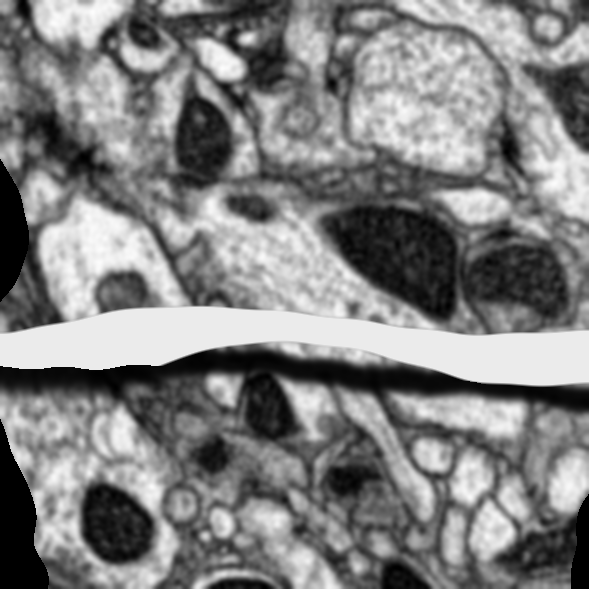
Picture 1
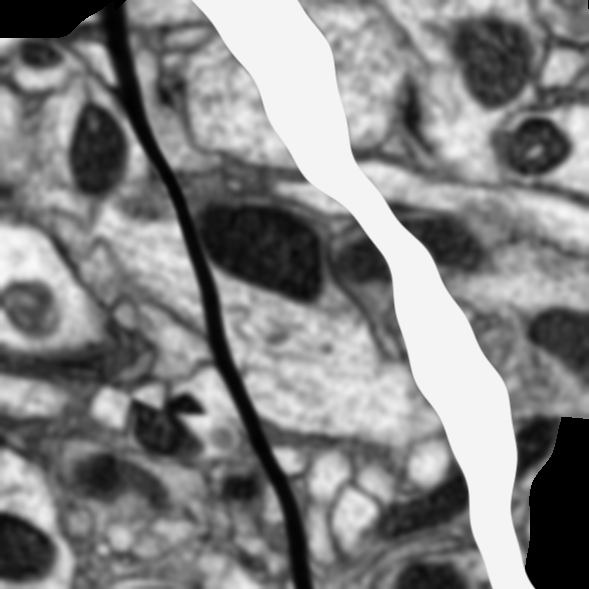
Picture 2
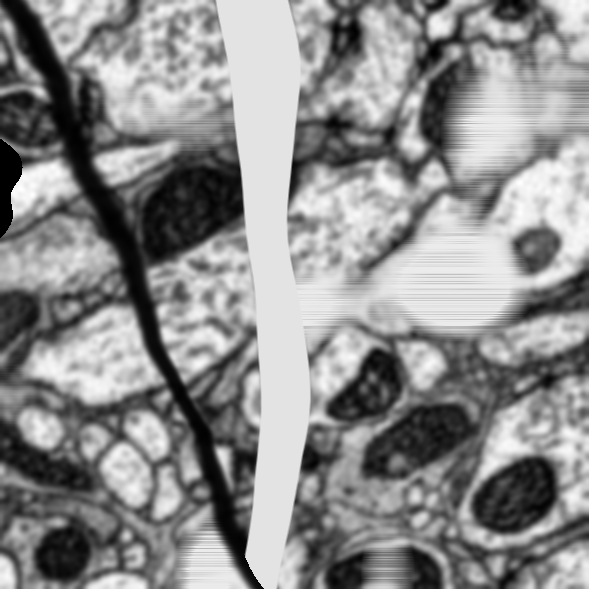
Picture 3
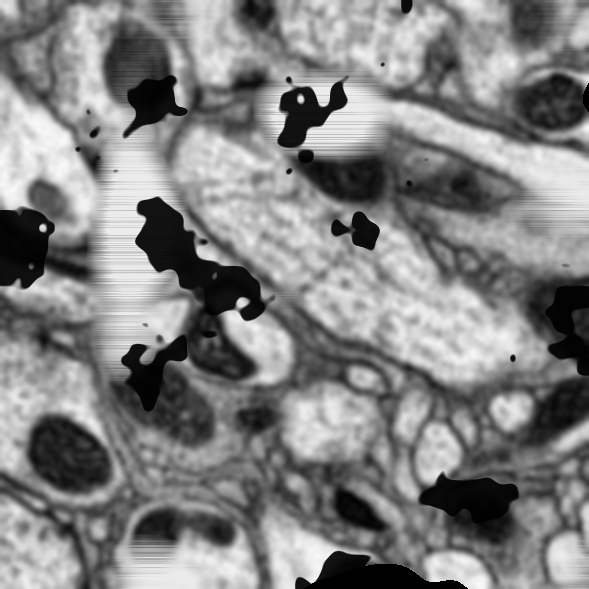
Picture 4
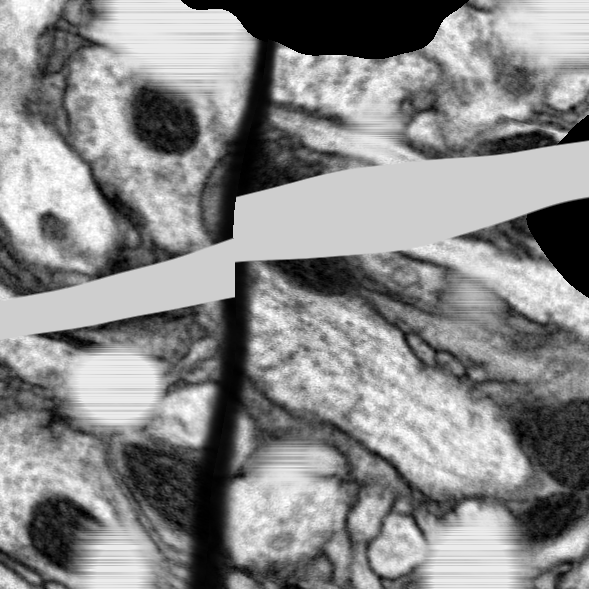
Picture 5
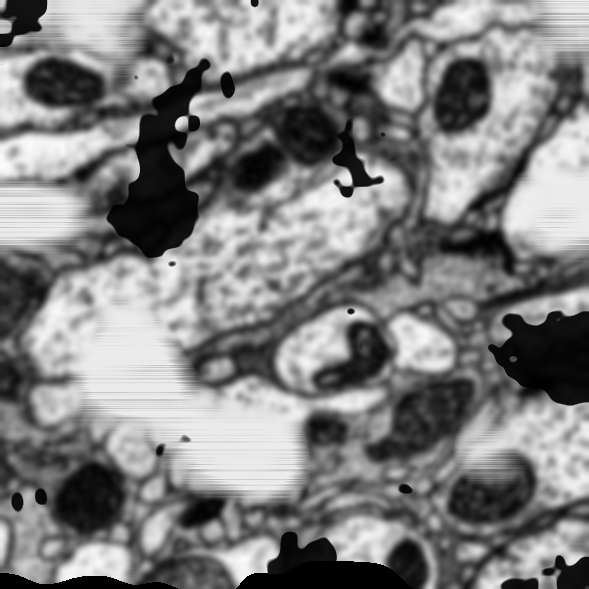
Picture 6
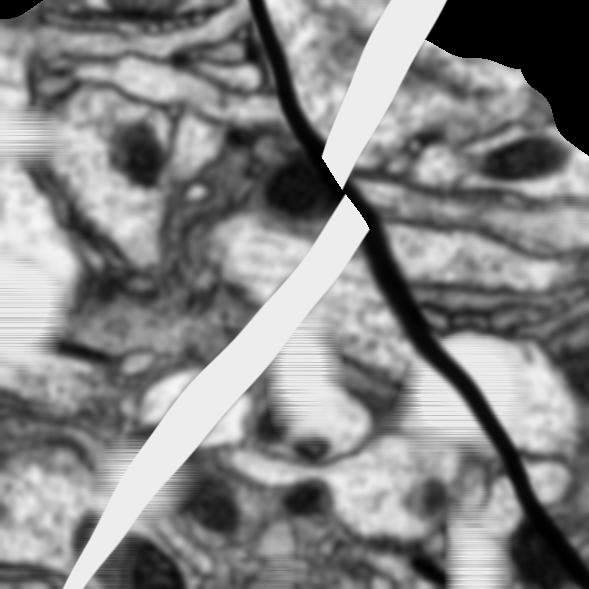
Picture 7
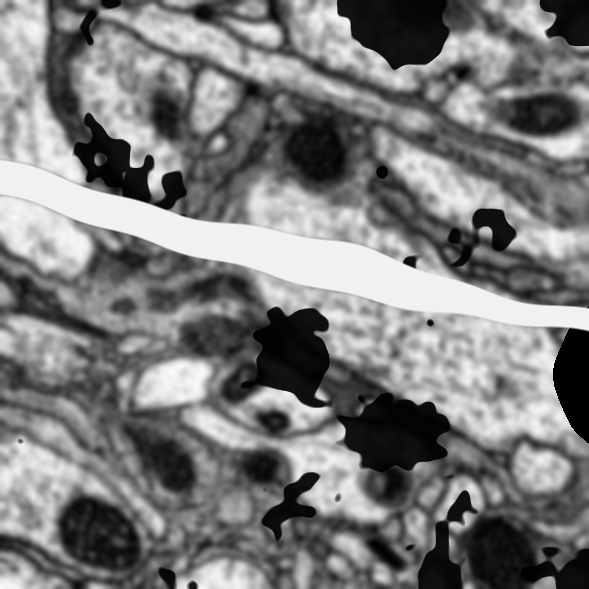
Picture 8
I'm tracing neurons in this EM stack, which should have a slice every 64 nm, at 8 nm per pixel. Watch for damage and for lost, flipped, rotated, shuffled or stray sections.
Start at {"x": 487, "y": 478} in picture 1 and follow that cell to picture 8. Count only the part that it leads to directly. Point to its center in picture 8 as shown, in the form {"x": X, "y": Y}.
{"x": 430, "y": 495}

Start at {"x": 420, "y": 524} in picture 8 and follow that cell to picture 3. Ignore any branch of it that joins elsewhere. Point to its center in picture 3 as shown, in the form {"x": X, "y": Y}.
{"x": 191, "y": 469}

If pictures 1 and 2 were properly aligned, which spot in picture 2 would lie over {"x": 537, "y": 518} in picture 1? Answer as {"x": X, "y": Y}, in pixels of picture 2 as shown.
{"x": 398, "y": 489}

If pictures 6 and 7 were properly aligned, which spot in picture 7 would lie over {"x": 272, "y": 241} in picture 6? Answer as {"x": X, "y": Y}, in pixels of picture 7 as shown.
{"x": 374, "y": 299}

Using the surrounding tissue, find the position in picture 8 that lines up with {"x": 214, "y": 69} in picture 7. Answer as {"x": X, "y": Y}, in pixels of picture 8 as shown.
{"x": 236, "y": 23}

